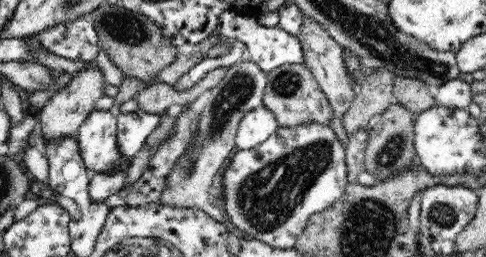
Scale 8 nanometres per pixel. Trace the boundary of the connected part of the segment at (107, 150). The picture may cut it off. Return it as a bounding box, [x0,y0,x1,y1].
[77,109,126,172]

